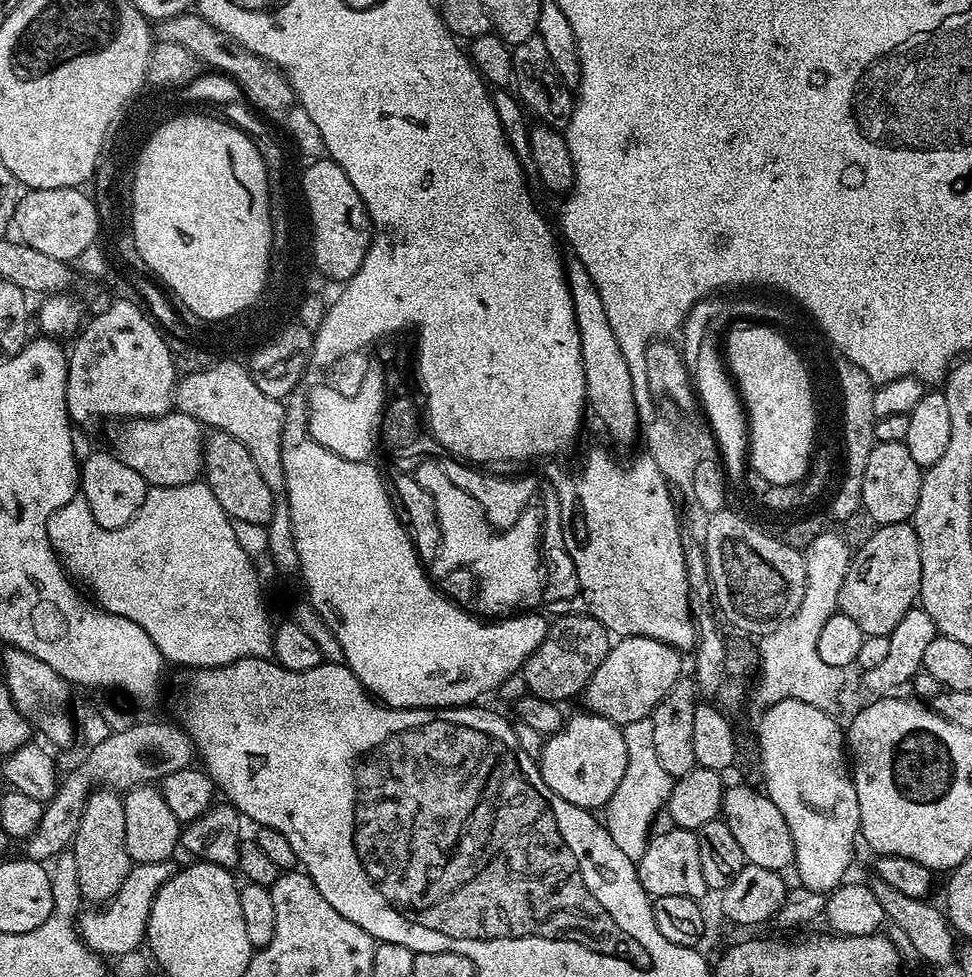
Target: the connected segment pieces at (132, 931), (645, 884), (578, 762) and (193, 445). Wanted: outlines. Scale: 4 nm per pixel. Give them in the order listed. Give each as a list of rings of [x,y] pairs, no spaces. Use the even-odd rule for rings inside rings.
[[[168,862],[136,864],[126,874],[126,882],[97,912],[81,911],[78,916],[80,939],[91,952],[101,958],[117,958],[127,951],[139,949],[148,935],[148,915],[154,898],[163,884],[172,877],[173,865]]]
[[[672,826],[669,829],[669,832],[657,831],[648,841],[646,854],[636,861],[636,873],[642,890],[646,890],[646,894],[653,898],[678,894],[681,898],[703,901],[710,889],[702,875],[700,837],[691,828]]]
[[[580,710],[577,716],[569,715],[561,728],[545,739],[538,763],[546,786],[550,786],[554,794],[579,808],[600,810],[607,805],[614,790],[618,790],[618,782],[622,782],[626,774],[627,761],[623,727],[590,711]]]
[[[173,410],[148,420],[126,420],[116,432],[114,453],[122,463],[136,470],[153,488],[184,486],[201,479],[204,470],[205,429],[190,414]]]

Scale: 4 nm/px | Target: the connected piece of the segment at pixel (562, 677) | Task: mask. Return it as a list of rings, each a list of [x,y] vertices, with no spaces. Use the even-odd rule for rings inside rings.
[[[583,612],[560,614],[548,625],[546,638],[530,654],[524,664],[522,677],[529,693],[538,698],[563,702],[571,696],[579,697],[584,688],[594,678],[594,670],[602,666],[610,647],[610,633],[593,616]]]

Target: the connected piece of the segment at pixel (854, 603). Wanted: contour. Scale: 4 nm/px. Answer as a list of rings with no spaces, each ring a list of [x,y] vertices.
[[[911,523],[881,524],[868,536],[868,541],[852,553],[846,578],[842,582],[839,611],[846,613],[865,636],[891,636],[902,618],[914,607],[920,595],[922,578],[922,554],[918,546],[918,534]]]

